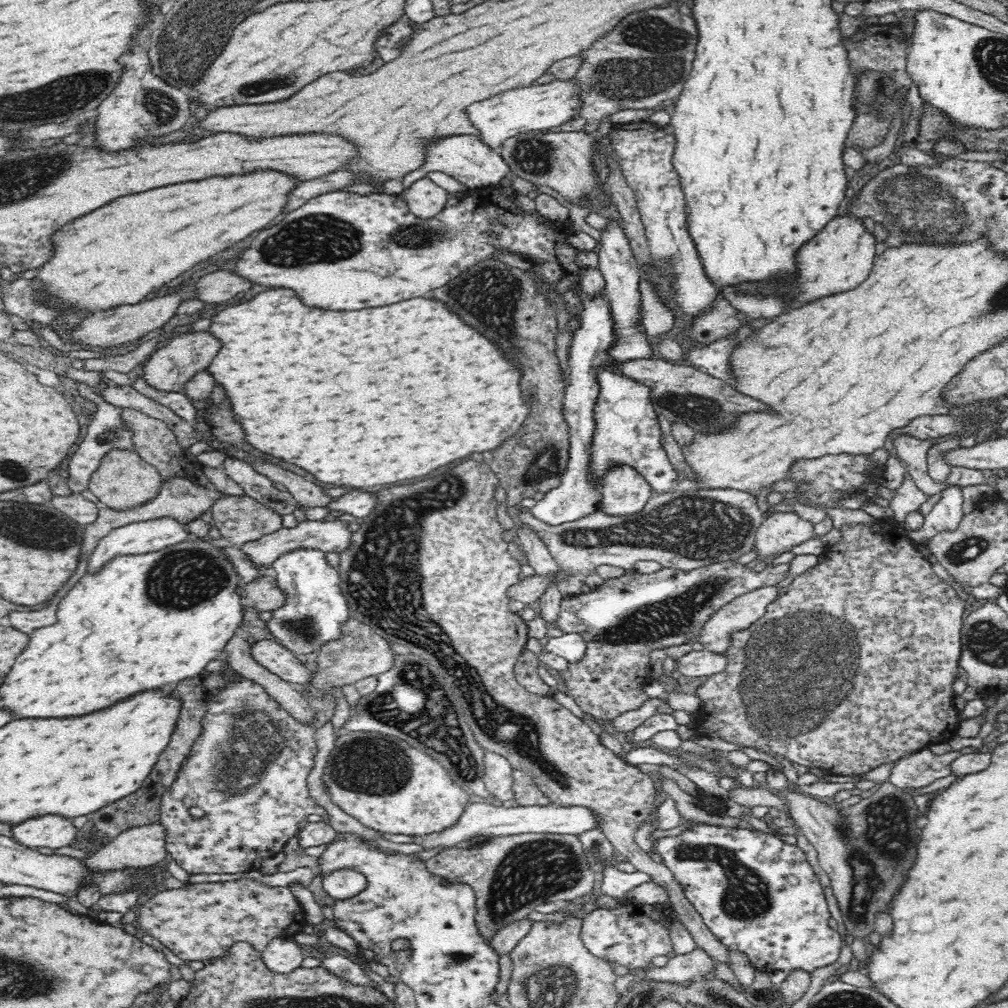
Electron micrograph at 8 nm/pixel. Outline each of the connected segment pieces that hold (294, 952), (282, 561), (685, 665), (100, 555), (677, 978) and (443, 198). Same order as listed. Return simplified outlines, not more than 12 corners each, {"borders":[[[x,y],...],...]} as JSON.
{"borders":[[[276,937],[261,953],[278,974],[301,966],[302,947],[294,937]],[[314,548],[270,566],[286,595],[266,622],[298,657],[342,635],[338,568]],[[703,649],[675,661],[685,677],[719,674],[728,657]],[[170,517],[133,522],[101,538],[88,557],[97,573],[116,555],[154,552],[190,537]],[[700,946],[689,954],[669,956],[664,967],[652,964],[636,978],[686,983],[714,970]],[[426,176],[400,196],[412,214],[426,220],[446,208],[450,194]]]}

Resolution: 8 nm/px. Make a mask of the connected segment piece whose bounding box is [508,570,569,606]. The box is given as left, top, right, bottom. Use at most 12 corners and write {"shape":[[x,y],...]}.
{"shape":[[566,571],[533,575],[510,586],[508,598],[526,606],[538,602],[550,582],[569,578]]}

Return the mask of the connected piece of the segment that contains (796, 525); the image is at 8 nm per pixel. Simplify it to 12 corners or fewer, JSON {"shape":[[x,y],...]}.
{"shape":[[794,512],[766,516],[755,534],[758,560],[818,535]]}

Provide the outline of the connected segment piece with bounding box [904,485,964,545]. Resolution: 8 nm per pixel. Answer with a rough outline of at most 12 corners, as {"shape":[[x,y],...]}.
{"shape":[[958,485],[941,492],[921,529],[904,529],[916,545],[962,520],[964,496]]}

